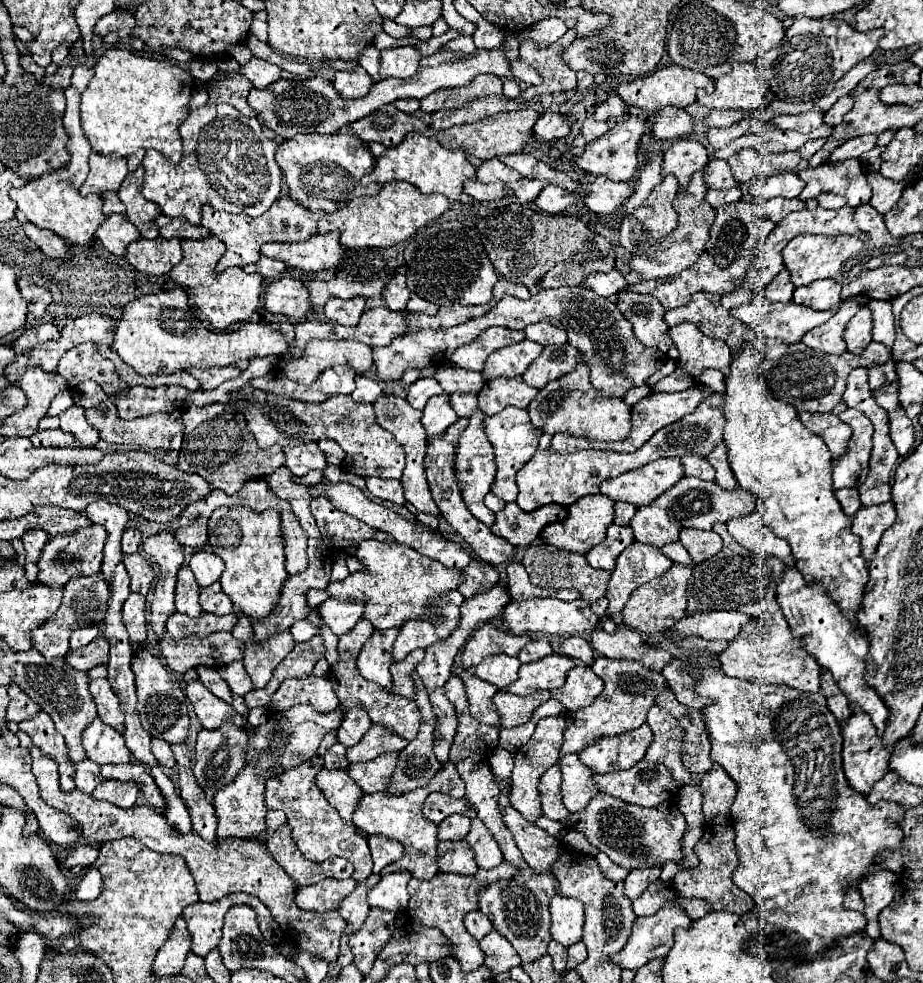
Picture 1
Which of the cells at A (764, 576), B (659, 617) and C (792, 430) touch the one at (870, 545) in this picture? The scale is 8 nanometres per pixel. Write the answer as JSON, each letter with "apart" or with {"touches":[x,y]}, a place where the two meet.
{"A":"apart","B":"apart","C":{"touches":[859,541]}}

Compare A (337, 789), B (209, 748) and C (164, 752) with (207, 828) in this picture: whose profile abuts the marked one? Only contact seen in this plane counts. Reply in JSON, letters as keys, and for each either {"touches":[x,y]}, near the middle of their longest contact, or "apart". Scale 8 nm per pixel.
{"A":"apart","B":{"touches":[200,786]},"C":{"touches":[174,756]}}

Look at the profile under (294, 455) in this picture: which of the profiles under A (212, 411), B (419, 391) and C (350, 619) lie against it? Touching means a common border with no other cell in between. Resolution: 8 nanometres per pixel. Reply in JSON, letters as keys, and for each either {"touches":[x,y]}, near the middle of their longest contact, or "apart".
{"A":{"touches":[284,455]},"B":"apart","C":"apart"}

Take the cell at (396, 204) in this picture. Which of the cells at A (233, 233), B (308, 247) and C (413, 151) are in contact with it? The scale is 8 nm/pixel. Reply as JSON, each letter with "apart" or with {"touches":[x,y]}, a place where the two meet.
{"A":{"touches":[317,223]},"B":{"touches":[339,236]},"C":{"touches":[418,188]}}

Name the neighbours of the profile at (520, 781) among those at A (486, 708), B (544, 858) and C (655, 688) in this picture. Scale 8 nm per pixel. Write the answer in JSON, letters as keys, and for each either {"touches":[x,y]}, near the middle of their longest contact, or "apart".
{"A":"apart","B":{"touches":[513,806]},"C":{"touches":[562,736]}}

